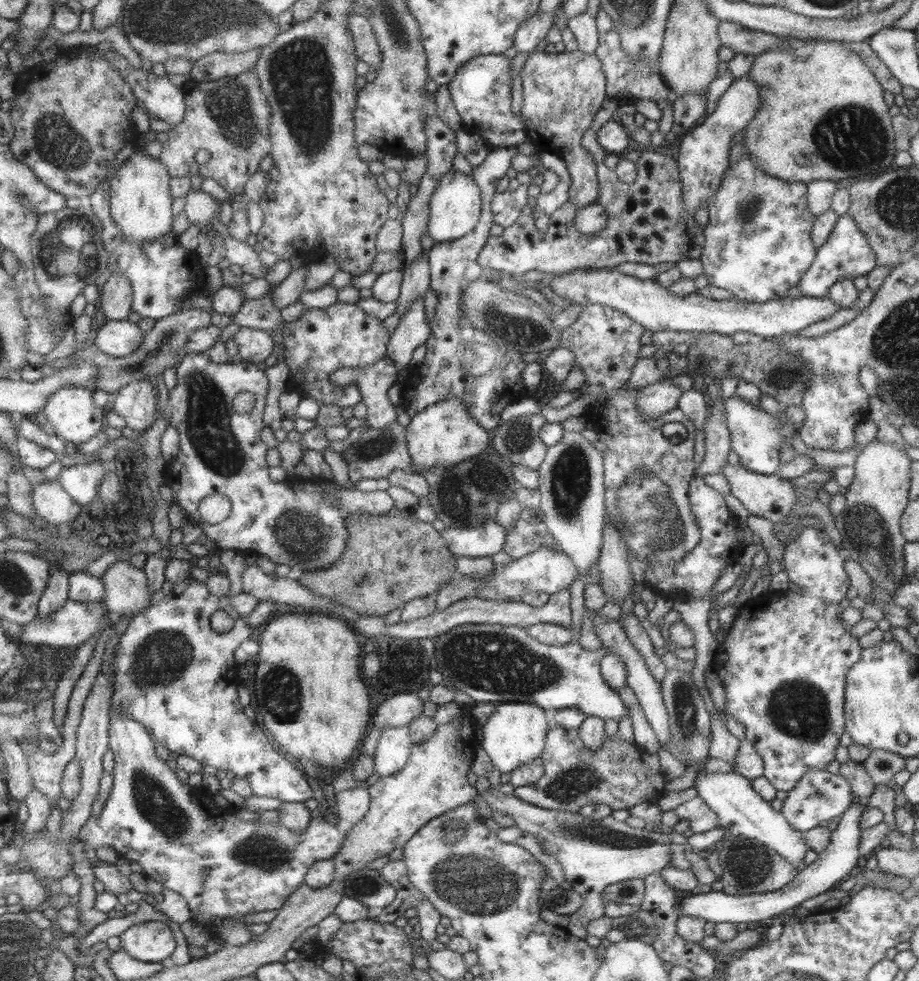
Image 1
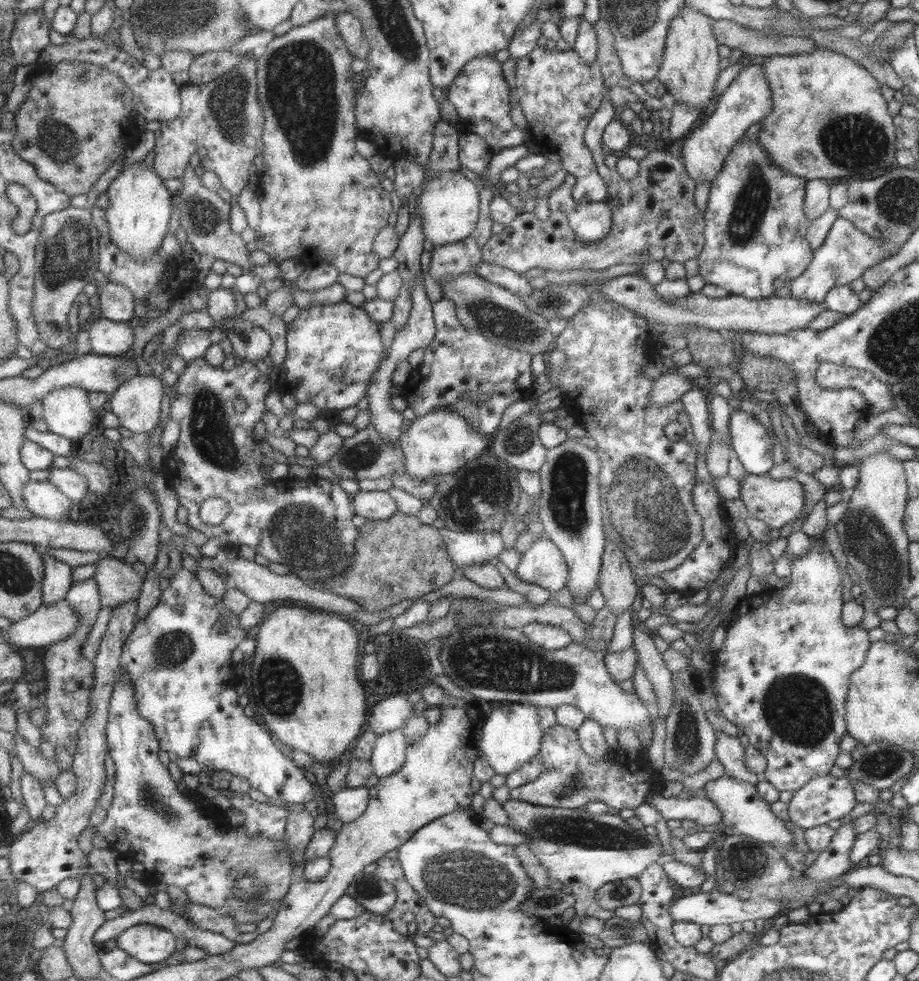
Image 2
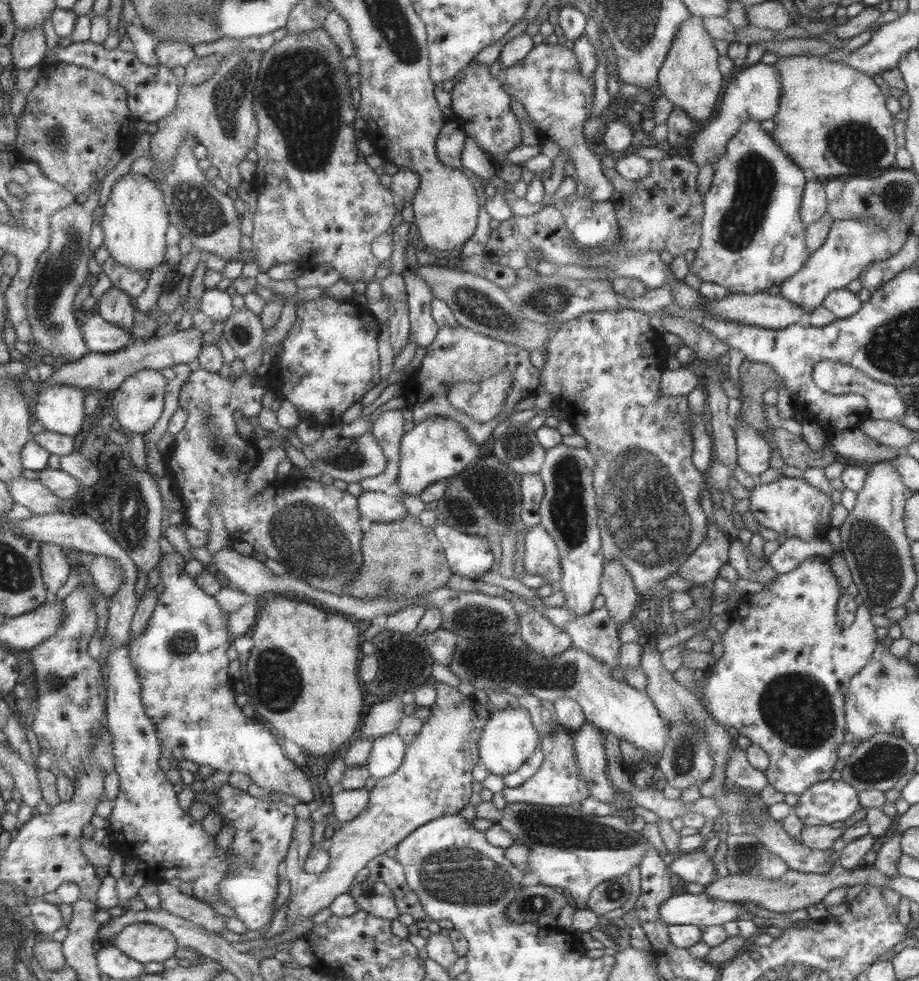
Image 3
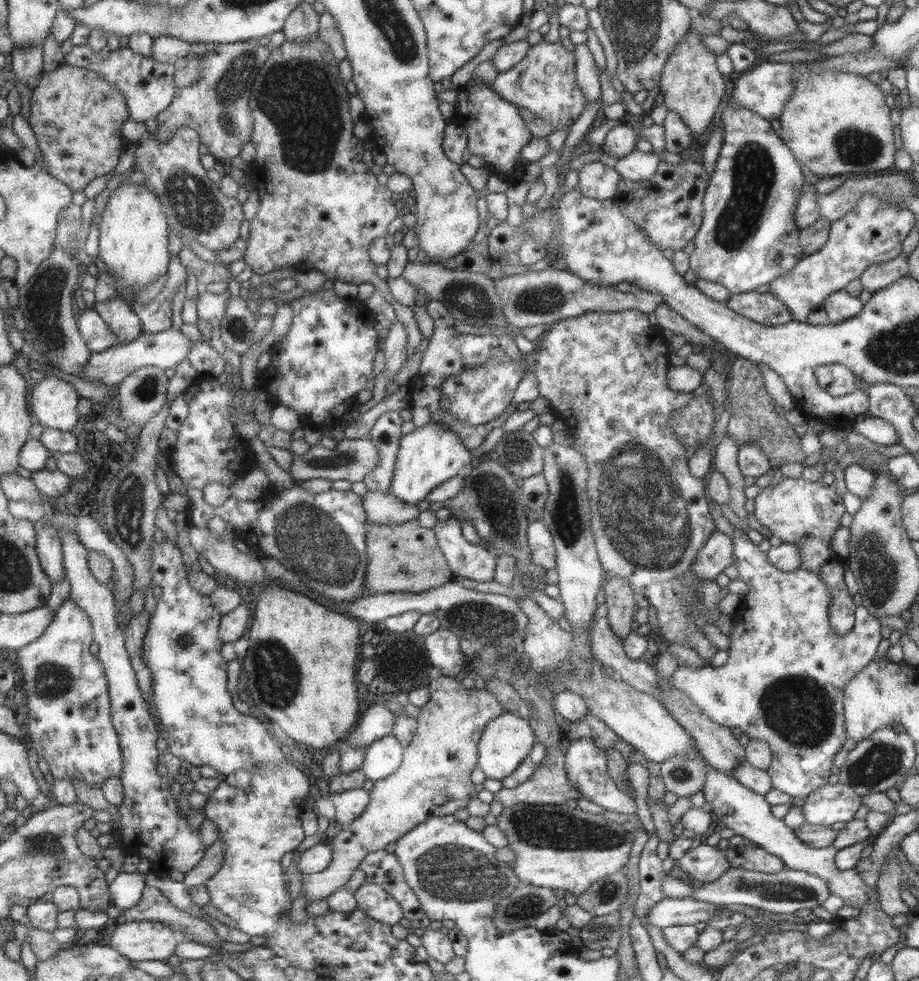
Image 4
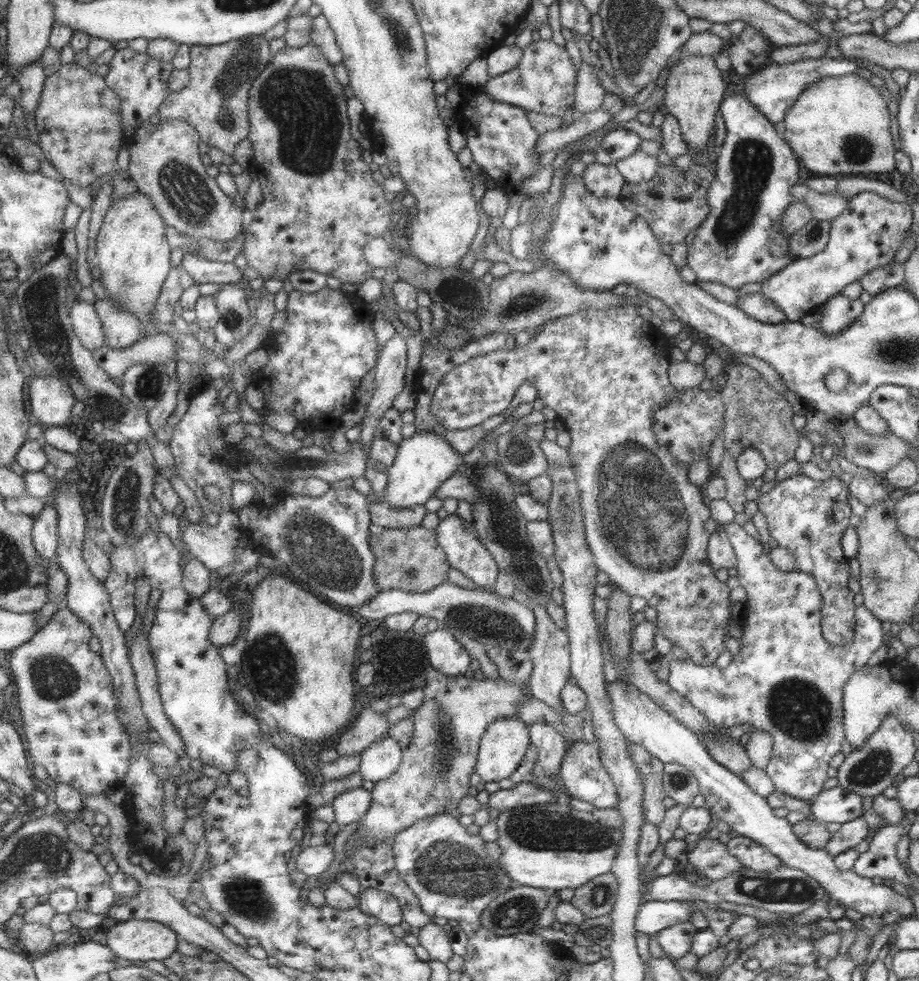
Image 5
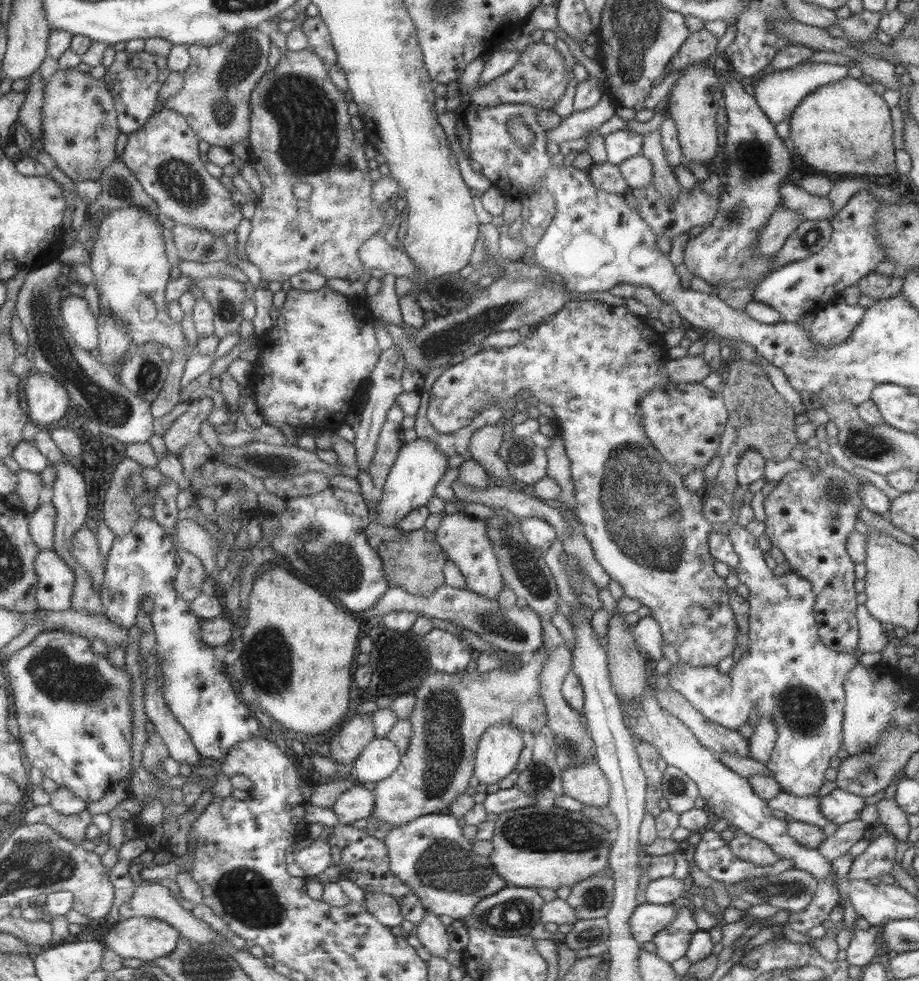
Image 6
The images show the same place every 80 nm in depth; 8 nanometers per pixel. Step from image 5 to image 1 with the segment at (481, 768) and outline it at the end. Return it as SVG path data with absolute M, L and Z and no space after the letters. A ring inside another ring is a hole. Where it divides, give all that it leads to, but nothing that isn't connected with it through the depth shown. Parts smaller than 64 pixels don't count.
M527 702L499 703L495 706L485 725L479 729L483 737L479 747L485 751L497 772L511 773L541 755L549 728L547 717L545 710Z

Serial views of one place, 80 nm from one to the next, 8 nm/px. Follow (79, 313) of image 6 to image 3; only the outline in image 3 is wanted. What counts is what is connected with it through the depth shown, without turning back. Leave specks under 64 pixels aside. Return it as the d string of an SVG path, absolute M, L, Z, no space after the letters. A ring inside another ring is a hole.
M96 310L82 316L81 326L87 346L99 354L119 352L134 341L129 329L113 324Z

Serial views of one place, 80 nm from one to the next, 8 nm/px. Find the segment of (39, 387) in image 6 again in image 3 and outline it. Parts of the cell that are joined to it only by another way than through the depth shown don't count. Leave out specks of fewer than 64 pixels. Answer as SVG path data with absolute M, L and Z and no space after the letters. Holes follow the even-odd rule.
M50 384L39 391L33 417L41 421L46 430L79 436L83 430L87 410L85 410L85 392L71 384Z

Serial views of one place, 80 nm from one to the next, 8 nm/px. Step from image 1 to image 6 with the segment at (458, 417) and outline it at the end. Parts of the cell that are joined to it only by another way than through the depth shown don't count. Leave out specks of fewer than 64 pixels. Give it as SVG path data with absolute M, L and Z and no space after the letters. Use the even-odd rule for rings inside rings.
M416 437L414 440L404 441L387 473L382 486L382 497L377 504L377 525L392 526L411 510L426 506L429 499L434 496L433 489L437 482L443 478L447 470L447 455L439 452L434 442L429 439Z

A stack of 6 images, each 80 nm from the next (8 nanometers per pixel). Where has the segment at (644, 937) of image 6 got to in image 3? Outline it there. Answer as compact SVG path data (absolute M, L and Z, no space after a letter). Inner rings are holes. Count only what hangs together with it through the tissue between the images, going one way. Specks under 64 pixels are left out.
M705 893L671 895L660 906L660 917L668 924L694 924L695 926L722 925L729 920L747 919L752 913L737 901L717 900Z

